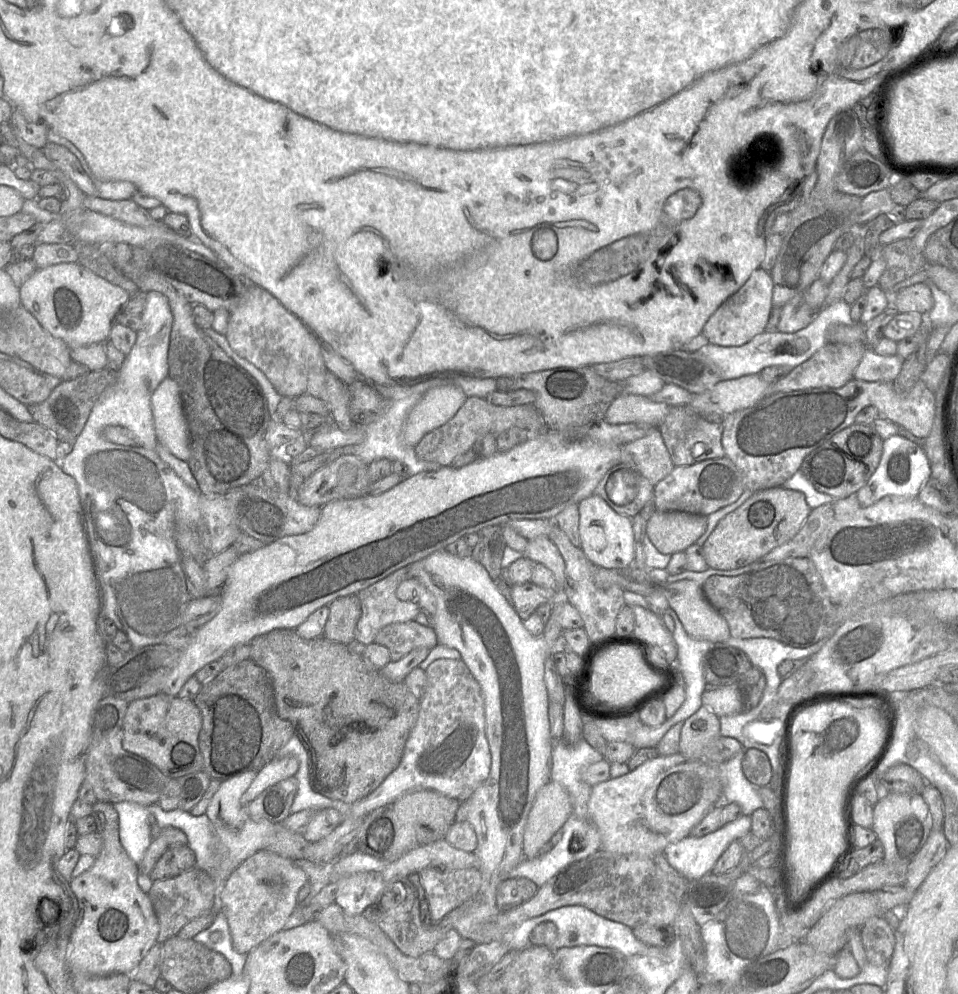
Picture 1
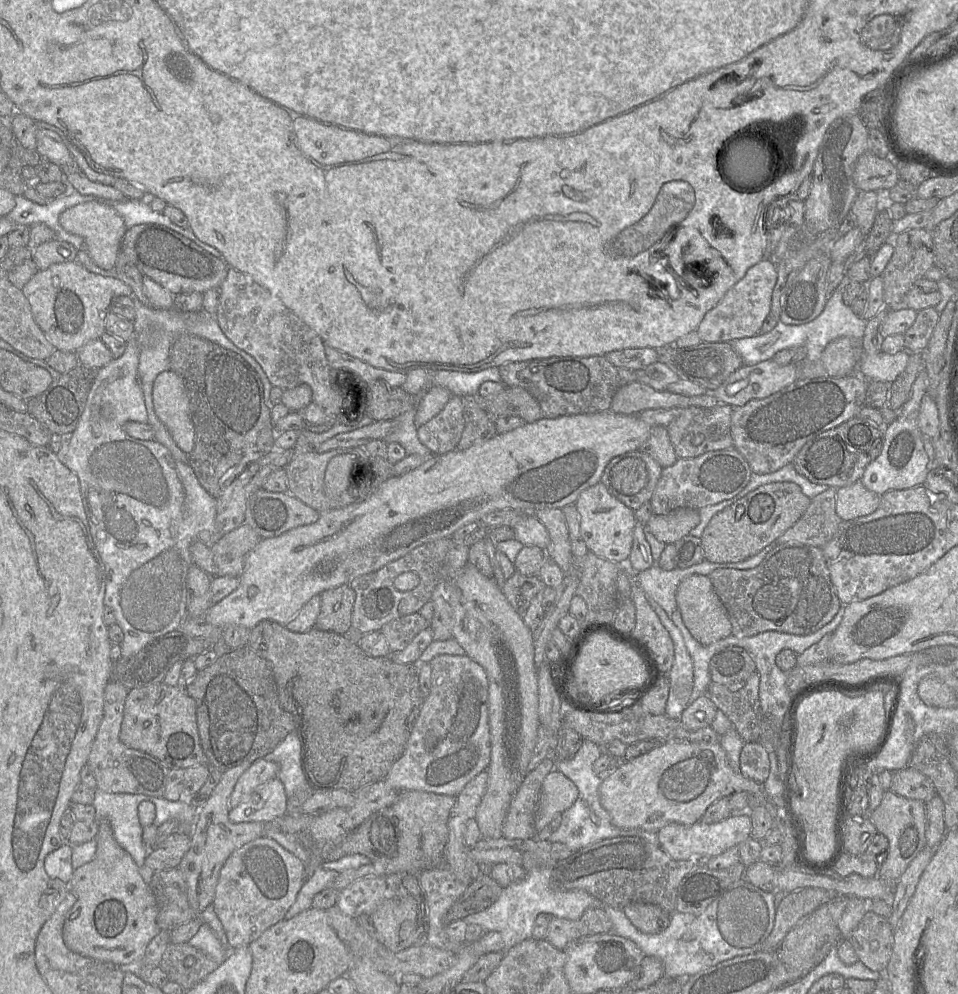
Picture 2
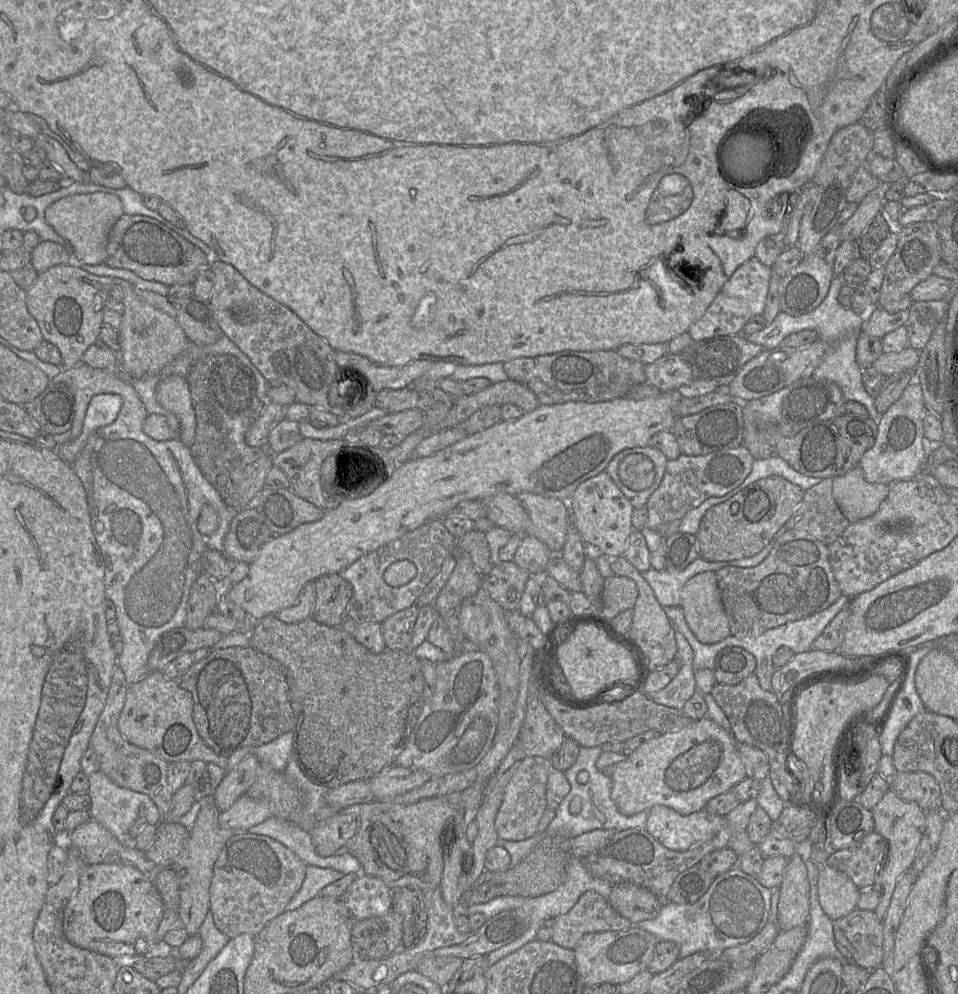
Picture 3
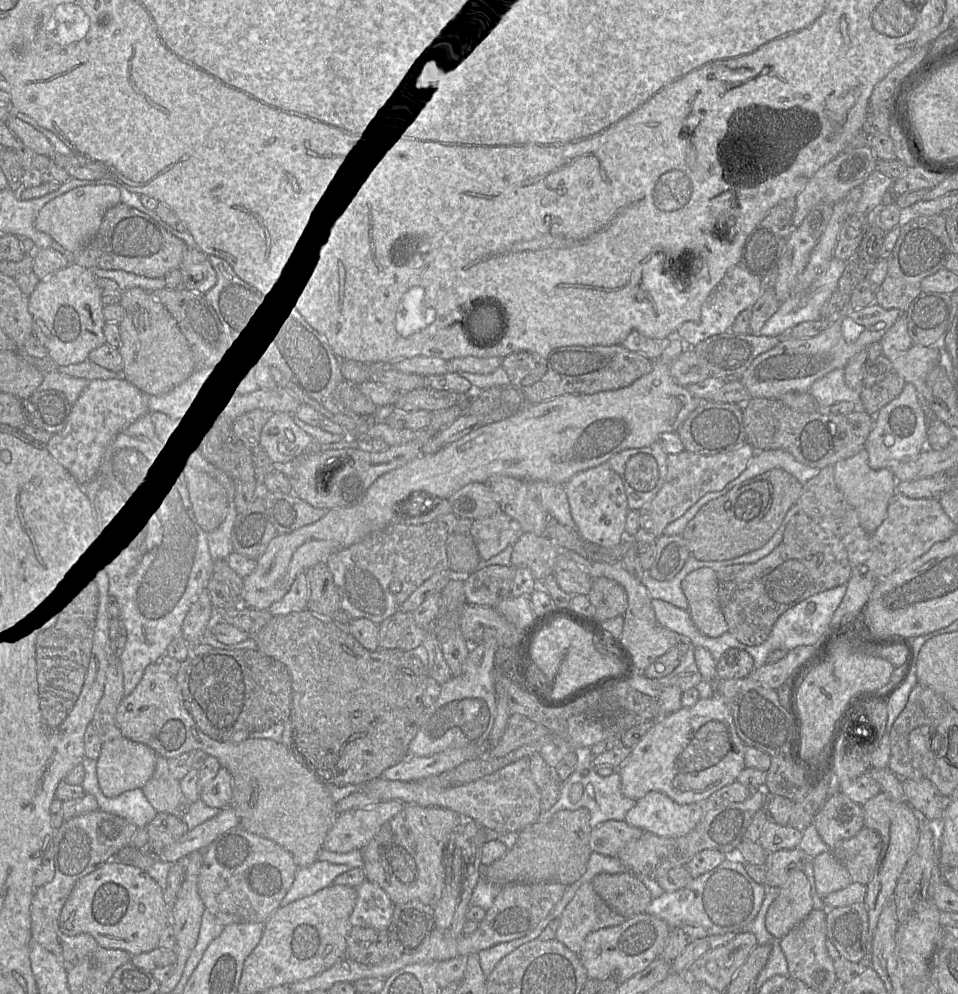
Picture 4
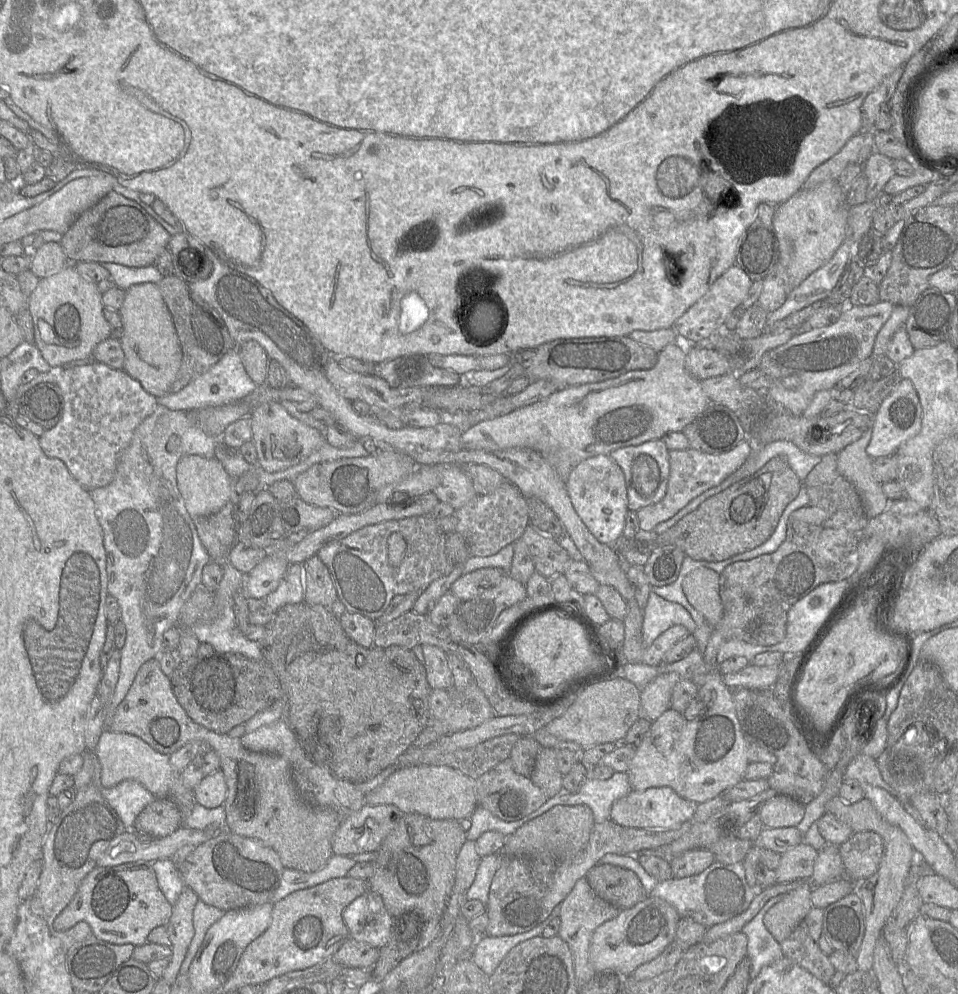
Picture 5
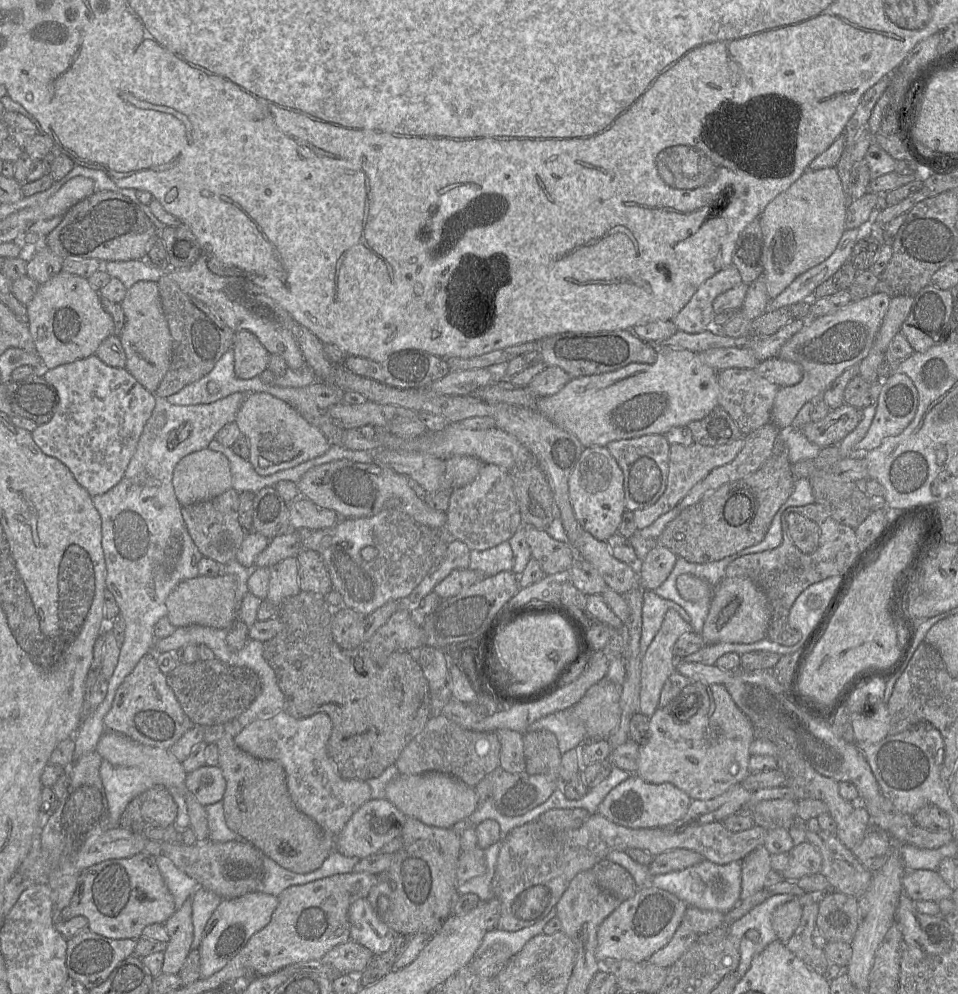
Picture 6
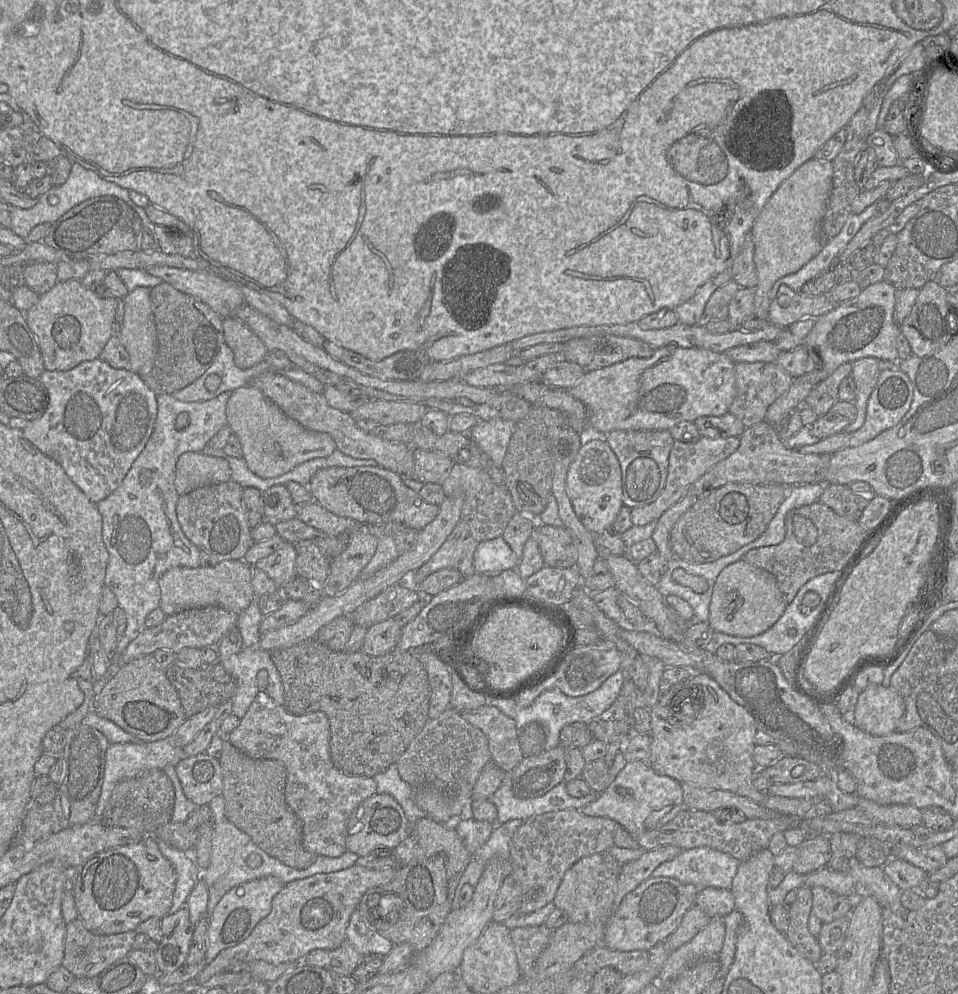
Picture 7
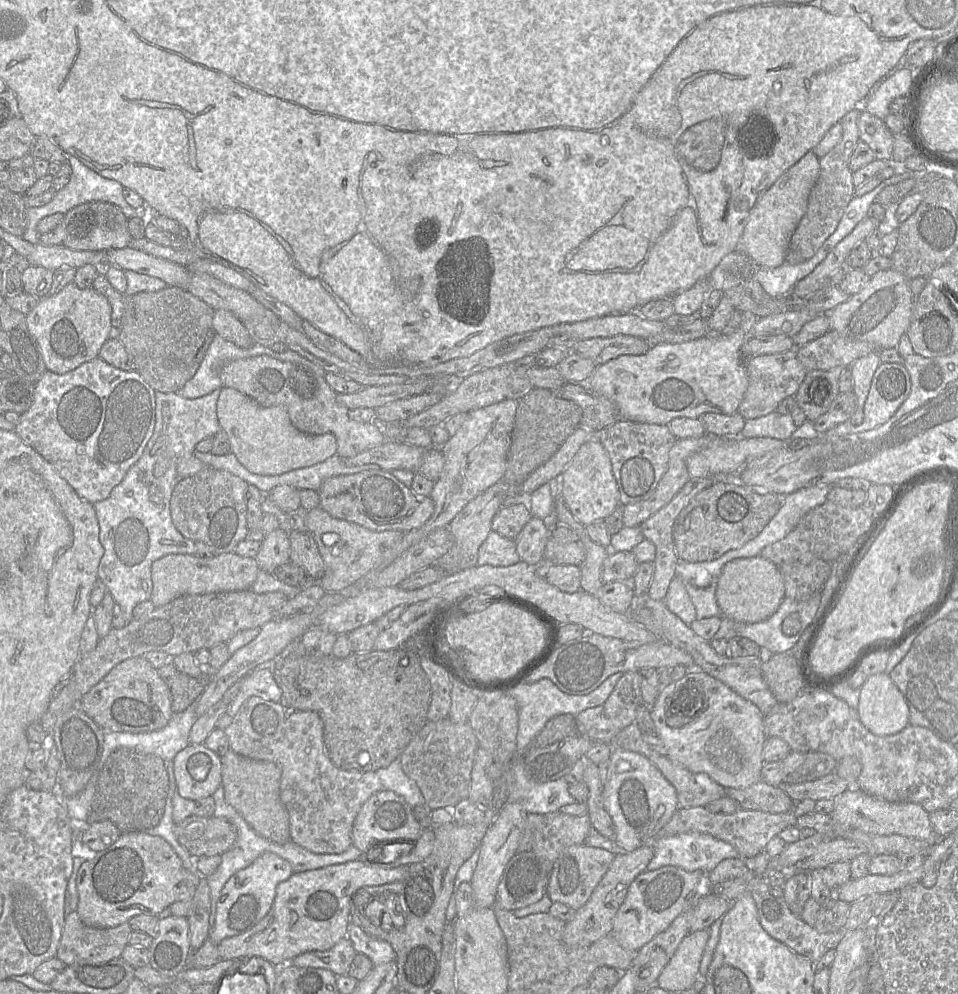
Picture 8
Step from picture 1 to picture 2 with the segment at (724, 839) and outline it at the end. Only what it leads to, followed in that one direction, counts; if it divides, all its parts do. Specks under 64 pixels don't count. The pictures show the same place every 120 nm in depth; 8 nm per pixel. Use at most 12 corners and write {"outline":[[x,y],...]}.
{"outline":[[748,815],[657,831],[674,860],[709,859],[751,836]]}

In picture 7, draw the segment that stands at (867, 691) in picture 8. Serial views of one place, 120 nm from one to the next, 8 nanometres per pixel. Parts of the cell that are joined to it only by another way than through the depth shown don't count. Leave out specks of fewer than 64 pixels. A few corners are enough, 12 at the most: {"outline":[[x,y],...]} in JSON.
{"outline":[[871,684],[859,693],[854,725],[872,736],[897,731],[905,704]]}

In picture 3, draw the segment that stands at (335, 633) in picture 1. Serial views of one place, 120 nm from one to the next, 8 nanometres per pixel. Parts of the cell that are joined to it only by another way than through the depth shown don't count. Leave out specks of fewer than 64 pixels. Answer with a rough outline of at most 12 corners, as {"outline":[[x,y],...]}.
{"outline":[[339,574],[313,582],[311,617],[339,627],[352,585]]}

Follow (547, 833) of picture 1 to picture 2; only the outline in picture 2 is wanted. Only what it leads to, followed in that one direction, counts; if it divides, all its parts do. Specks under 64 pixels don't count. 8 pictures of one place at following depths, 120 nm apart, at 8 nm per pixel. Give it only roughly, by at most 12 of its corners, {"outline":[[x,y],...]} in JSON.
{"outline":[[557,769],[544,779],[536,833],[570,808],[578,788]]}

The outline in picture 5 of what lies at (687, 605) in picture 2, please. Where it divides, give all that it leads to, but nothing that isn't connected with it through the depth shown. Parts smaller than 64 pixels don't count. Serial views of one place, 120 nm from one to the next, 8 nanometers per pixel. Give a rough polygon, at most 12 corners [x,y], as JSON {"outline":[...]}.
{"outline":[[699,567],[682,582],[687,600],[711,627],[724,614],[719,579]]}

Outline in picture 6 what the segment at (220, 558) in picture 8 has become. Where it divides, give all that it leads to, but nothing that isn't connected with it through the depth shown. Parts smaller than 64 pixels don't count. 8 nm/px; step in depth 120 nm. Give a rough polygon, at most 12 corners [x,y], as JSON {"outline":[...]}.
{"outline":[[198,575],[166,598],[176,628],[228,629],[237,618],[235,577]]}

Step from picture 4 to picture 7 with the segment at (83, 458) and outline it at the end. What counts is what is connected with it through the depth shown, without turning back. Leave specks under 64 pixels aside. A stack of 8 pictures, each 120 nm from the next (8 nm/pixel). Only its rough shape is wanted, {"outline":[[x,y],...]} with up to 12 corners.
{"outline":[[100,357],[39,377],[24,436],[93,503],[123,482],[157,394]]}

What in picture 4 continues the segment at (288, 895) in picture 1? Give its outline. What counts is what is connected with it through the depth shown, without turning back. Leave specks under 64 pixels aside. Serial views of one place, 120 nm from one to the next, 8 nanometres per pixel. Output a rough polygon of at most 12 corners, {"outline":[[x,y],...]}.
{"outline":[[241,826],[203,851],[198,892],[223,926],[263,923],[298,870]]}

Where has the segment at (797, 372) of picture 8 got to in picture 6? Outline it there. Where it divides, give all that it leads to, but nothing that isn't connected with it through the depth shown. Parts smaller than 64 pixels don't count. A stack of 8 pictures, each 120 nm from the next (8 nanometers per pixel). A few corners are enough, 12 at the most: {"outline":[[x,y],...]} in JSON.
{"outline":[[755,369],[717,375],[718,405],[743,435],[771,422],[779,386]]}

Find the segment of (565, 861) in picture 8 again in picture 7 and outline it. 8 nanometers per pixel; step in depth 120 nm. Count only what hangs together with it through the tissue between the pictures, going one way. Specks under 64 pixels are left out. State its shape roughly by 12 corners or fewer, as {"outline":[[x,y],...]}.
{"outline":[[601,853],[564,874],[553,903],[568,922],[613,915],[619,871]]}

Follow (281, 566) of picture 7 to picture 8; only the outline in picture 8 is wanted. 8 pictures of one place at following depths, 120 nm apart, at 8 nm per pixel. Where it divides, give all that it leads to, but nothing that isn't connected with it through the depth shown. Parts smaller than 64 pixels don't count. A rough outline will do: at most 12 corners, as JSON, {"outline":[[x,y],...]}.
{"outline":[[278,528],[263,536],[256,555],[269,573],[290,561],[290,540]]}

